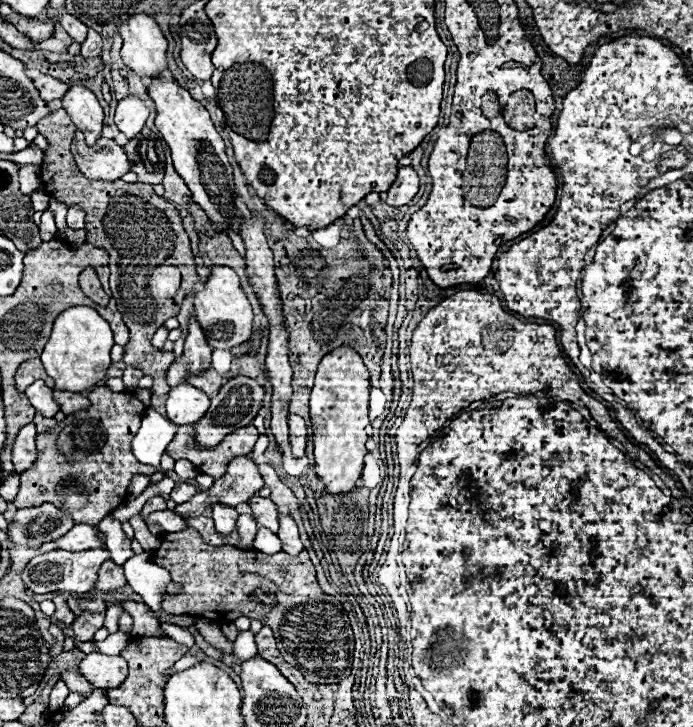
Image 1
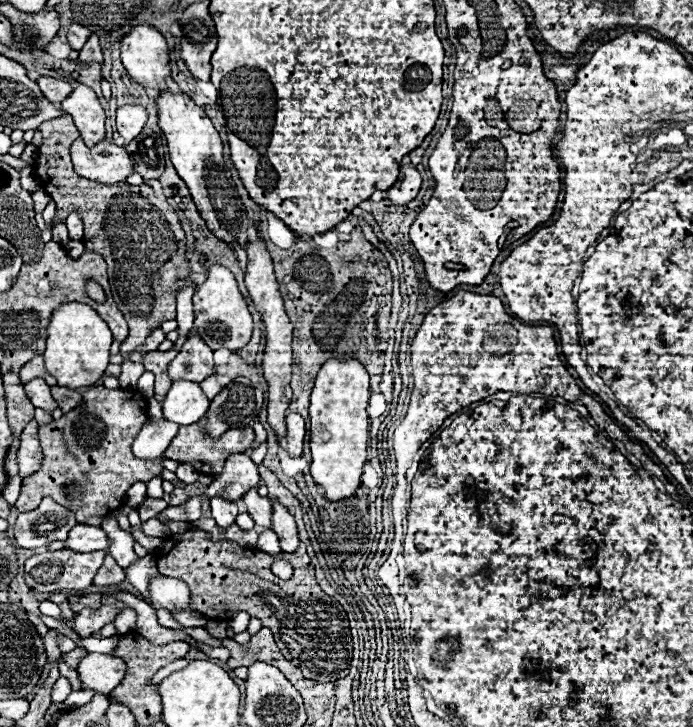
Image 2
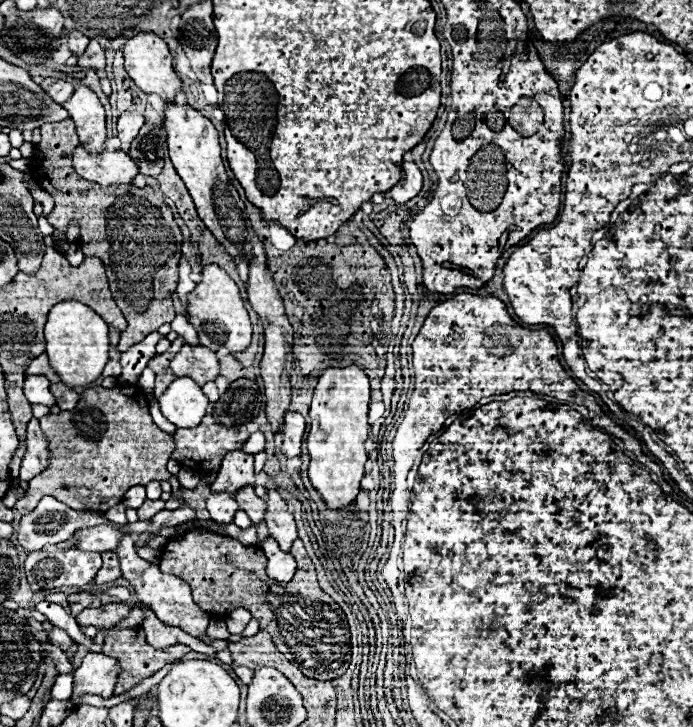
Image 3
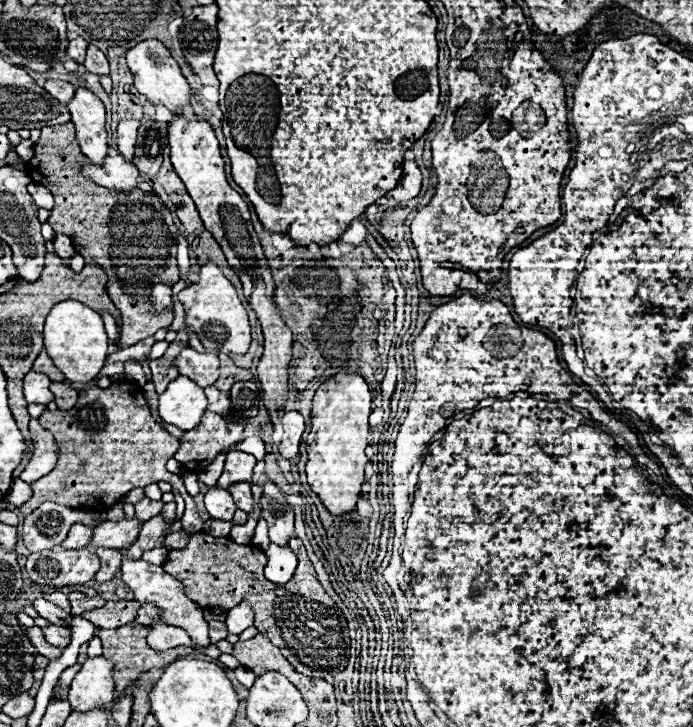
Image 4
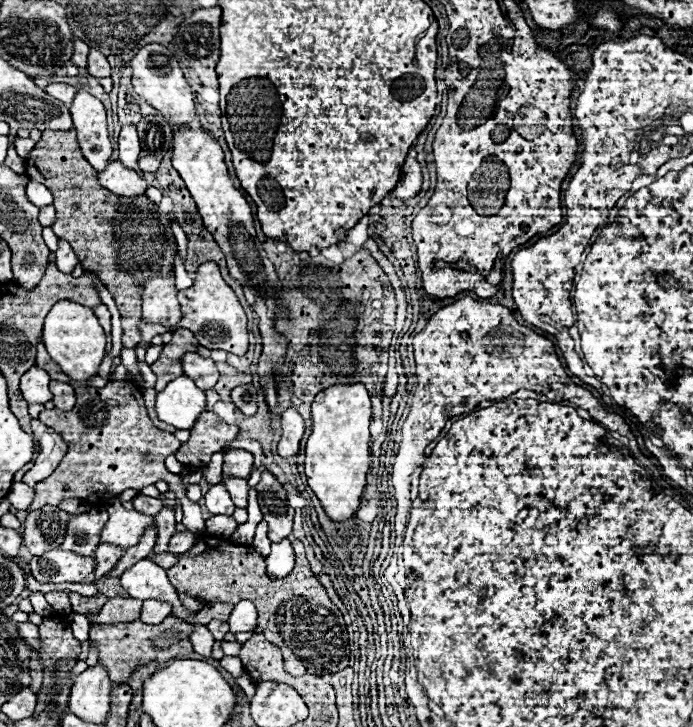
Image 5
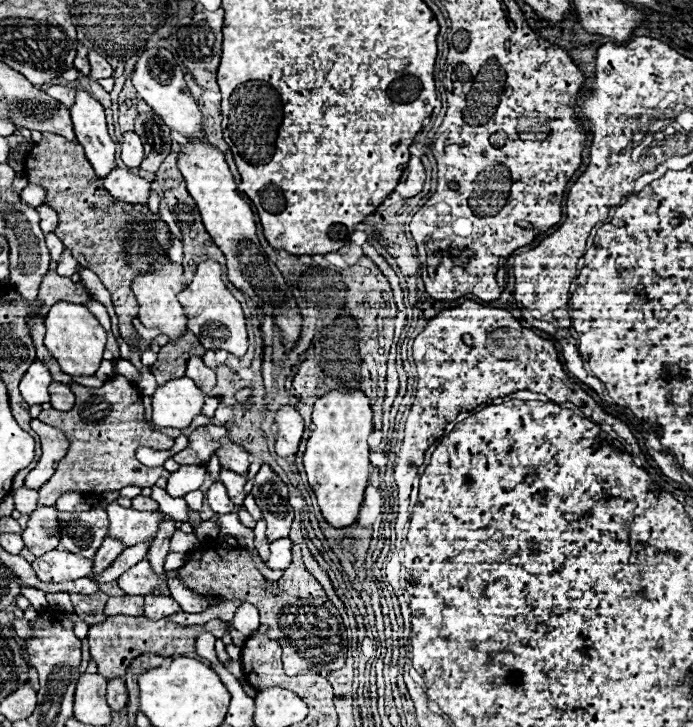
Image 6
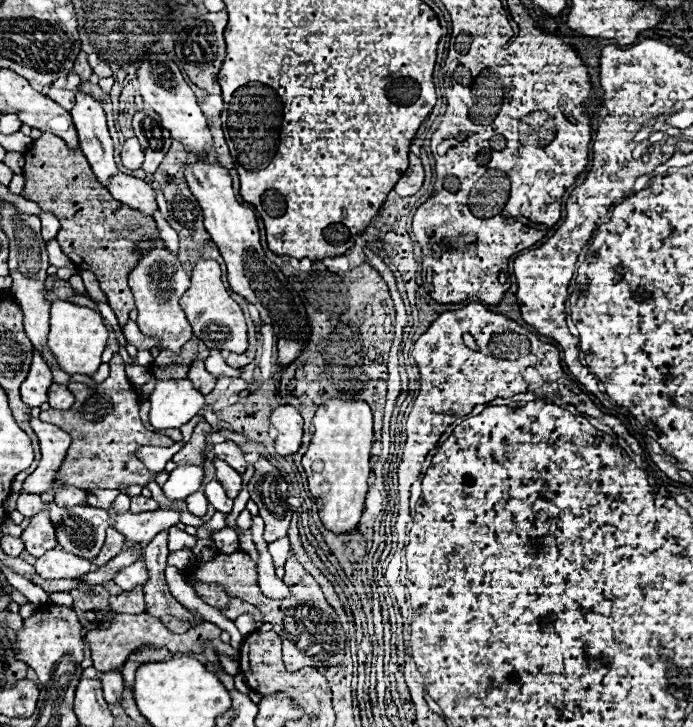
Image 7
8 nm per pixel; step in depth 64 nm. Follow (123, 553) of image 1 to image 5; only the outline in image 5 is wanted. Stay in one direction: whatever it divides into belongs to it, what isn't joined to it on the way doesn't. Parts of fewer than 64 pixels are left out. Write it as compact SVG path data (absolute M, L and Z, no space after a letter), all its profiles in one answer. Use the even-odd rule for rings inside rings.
M146 558L132 564L128 570L124 570L124 574L120 576L120 584L132 598L140 598L140 600L156 598L160 602L172 604L170 616L174 616L182 622L192 624L192 620L196 616L196 612L184 608L176 588L170 584L170 580L166 576L166 570ZM192 624L194 626L194 632L190 634L190 642L194 646L194 652L210 658L210 652L212 652L212 644L214 644L214 638L210 634L210 630L202 624Z

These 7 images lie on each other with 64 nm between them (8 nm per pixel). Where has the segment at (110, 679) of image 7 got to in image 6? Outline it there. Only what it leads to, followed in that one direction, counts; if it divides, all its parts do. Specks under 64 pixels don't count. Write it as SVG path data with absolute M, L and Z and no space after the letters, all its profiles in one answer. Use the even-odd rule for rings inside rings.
M114 678L114 680L108 680L108 704L112 710L124 710L126 704L128 704L128 690L126 690L126 684L122 678Z

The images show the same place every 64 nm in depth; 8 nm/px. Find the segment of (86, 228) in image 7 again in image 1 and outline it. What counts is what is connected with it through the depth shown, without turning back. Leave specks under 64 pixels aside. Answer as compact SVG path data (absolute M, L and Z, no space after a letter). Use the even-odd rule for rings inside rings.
M64 108L60 110L54 110L50 116L42 118L38 124L36 124L38 132L44 134L50 142L50 148L44 152L44 162L42 162L42 172L40 172L40 180L46 188L46 192L72 206L72 204L78 204L84 208L86 212L86 228L88 228L88 240L96 240L96 246L100 248L106 248L108 254L110 254L110 290L112 290L112 296L116 298L118 302L118 310L122 312L122 318L130 330L130 342L124 346L126 354L124 354L124 362L142 370L146 376L154 376L154 384L152 384L152 394L158 394L158 396L164 396L168 394L168 384L166 384L166 378L156 378L156 376L164 376L168 366L174 362L174 354L172 352L162 352L162 350L156 350L150 340L152 340L152 334L172 316L176 316L180 312L178 308L178 302L176 302L176 294L178 290L174 292L174 296L166 298L162 296L160 292L160 284L164 284L164 278L168 276L180 276L180 286L188 282L188 292L190 292L190 286L194 282L194 256L190 252L190 240L182 228L182 218L176 210L174 204L170 204L166 198L158 196L154 192L154 188L150 184L142 184L142 182L136 182L136 184L130 184L130 182L124 182L124 180L112 180L112 182L102 182L102 180L88 180L84 178L84 174L80 174L80 170L76 170L76 164L74 164L74 158L70 154L70 142L74 138L74 132L76 132L76 126L74 122L70 120L70 116L66 114Z

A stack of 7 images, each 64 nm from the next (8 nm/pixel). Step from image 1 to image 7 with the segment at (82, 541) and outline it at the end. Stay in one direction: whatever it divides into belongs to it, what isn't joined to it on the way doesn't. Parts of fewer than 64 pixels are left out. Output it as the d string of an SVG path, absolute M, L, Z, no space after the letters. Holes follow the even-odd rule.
M110 510L110 520L114 528L126 538L126 544L150 542L158 532L176 526L180 514L176 510L154 510L154 512L114 512Z

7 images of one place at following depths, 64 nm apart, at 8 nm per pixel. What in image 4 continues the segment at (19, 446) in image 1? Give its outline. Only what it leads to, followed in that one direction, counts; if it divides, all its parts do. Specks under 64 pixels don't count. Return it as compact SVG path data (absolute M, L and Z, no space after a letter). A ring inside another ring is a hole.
M30 420L30 454L32 458L28 460L24 472L20 474L20 478L26 482L26 484L32 484L36 482L38 478L42 478L44 474L48 474L54 466L56 466L56 452L58 452L58 446L52 438L52 434L48 430L44 430L38 420Z

